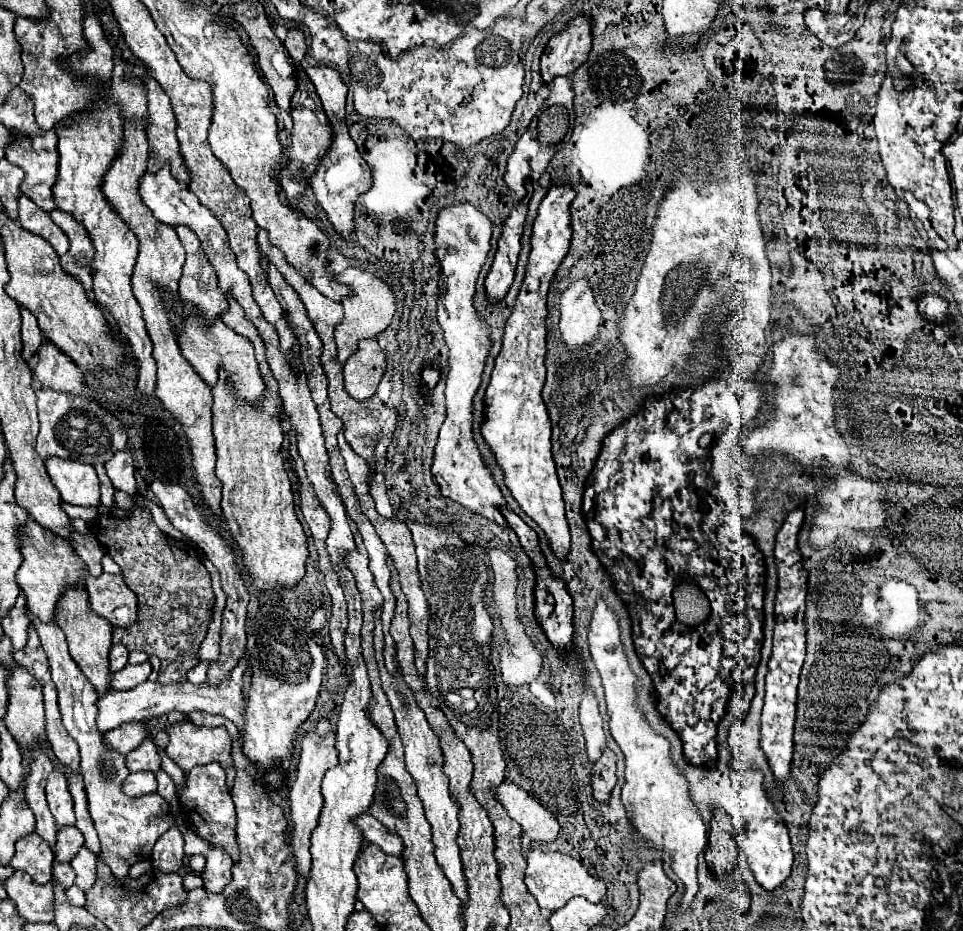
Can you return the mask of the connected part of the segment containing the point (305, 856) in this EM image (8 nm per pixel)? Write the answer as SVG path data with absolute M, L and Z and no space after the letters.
M321 719L317 723L317 729L309 735L303 737L301 741L301 755L299 755L299 765L297 765L297 777L295 783L289 789L289 809L291 809L291 823L293 823L293 833L289 839L291 855L295 859L295 871L297 875L309 879L311 875L311 863L309 863L309 839L315 827L319 825L319 811L323 809L323 795L321 795L321 779L327 769L335 767L337 763L337 751L335 751L335 727L331 725L329 719Z

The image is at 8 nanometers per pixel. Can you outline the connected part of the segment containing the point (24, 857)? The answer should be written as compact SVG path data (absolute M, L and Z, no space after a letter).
M31 833L17 841L15 855L11 859L11 867L31 875L31 879L39 885L49 883L53 873L53 851L49 849L47 841L41 839L37 833Z

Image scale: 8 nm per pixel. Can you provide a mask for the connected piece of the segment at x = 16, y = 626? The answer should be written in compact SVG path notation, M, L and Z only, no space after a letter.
M19 593L17 603L9 609L7 617L3 617L3 621L1 621L3 633L11 637L13 649L25 647L29 623L31 623L31 619L29 619L29 609L27 609L27 597L25 597L25 593Z

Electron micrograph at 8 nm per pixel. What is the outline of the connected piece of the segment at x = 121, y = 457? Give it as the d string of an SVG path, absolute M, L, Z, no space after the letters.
M119 451L115 453L107 463L105 463L107 475L113 483L115 489L123 491L123 493L137 493L135 489L135 475L133 475L133 457L127 451Z

